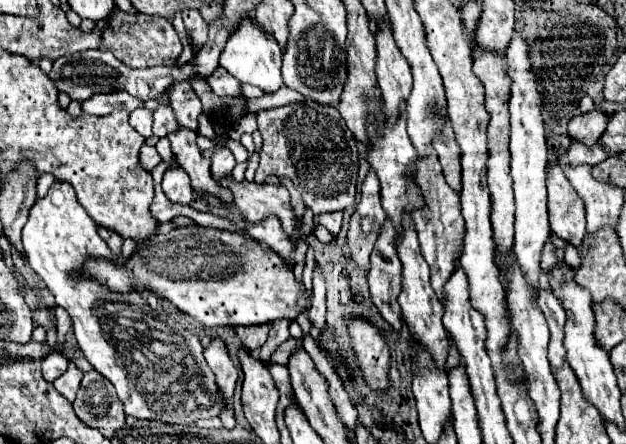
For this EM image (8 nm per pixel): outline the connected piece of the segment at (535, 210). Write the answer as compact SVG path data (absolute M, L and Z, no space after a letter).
M514 31L508 49L506 49L506 75L512 79L510 89L510 175L514 181L514 199L516 199L516 225L514 225L514 253L518 265L522 267L526 279L538 291L540 269L540 251L542 243L548 237L548 209L546 209L546 169L548 169L548 149L546 149L546 129L542 121L542 97L538 91L536 75L532 71L528 41L520 31Z

